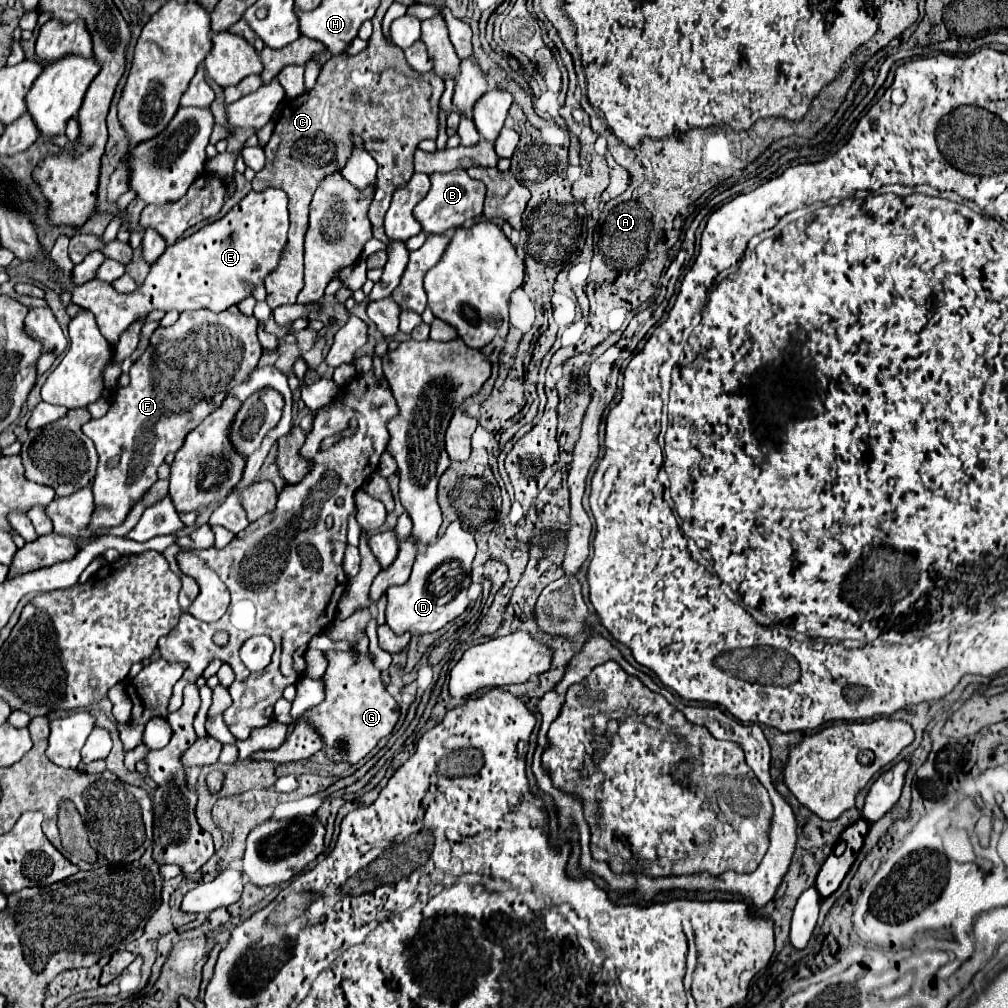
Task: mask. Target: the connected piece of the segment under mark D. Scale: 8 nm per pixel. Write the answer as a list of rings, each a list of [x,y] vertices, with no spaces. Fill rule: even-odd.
[[[455,520],[449,524],[447,532],[433,540],[429,546],[421,548],[413,564],[411,578],[403,586],[393,586],[387,590],[387,626],[397,634],[427,634],[443,628],[447,622],[455,620],[467,608],[467,588],[471,584],[471,562],[475,558],[475,540],[469,530],[461,528]]]

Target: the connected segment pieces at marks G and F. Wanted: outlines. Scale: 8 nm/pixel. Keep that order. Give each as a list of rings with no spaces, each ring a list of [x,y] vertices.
[[[369,608],[357,610],[347,620],[333,620],[327,628],[327,636],[331,640],[345,640],[349,642],[349,650],[327,650],[325,658],[329,662],[327,672],[323,674],[325,684],[325,700],[307,710],[303,716],[319,730],[327,744],[327,756],[333,758],[333,746],[343,740],[347,744],[347,758],[351,764],[359,762],[367,756],[383,736],[389,736],[395,728],[399,718],[399,706],[395,698],[385,690],[381,680],[381,672],[373,666],[369,658],[369,638],[367,638],[367,624],[371,622]]]
[[[231,306],[219,314],[209,310],[183,312],[179,320],[169,328],[157,328],[149,340],[149,348],[131,368],[131,384],[119,388],[111,400],[109,412],[99,420],[89,420],[83,426],[83,432],[95,442],[99,452],[99,466],[93,480],[95,510],[89,530],[93,536],[73,538],[77,548],[85,548],[99,538],[97,530],[113,528],[125,522],[133,504],[157,482],[157,468],[163,464],[169,452],[177,452],[183,446],[185,436],[213,410],[217,410],[223,398],[231,388],[249,380],[253,370],[263,356],[263,346],[257,338],[257,320],[255,316],[245,316],[237,306]]]

